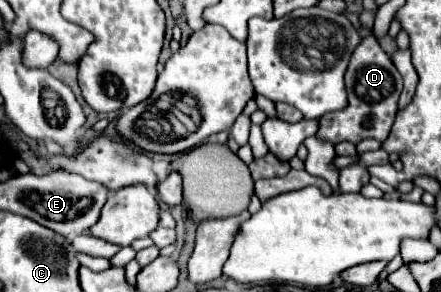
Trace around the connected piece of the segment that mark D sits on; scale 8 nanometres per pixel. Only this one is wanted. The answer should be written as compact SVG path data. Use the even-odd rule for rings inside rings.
M367 35L363 43L357 47L357 51L353 53L347 75L345 75L345 85L347 85L347 95L349 95L347 107L337 113L325 113L321 117L317 137L327 139L331 143L341 143L341 141L359 143L365 137L383 141L391 131L391 125L397 113L397 101L403 89L403 81L395 65L391 63L391 59L387 57L387 53L381 49L375 35Z

